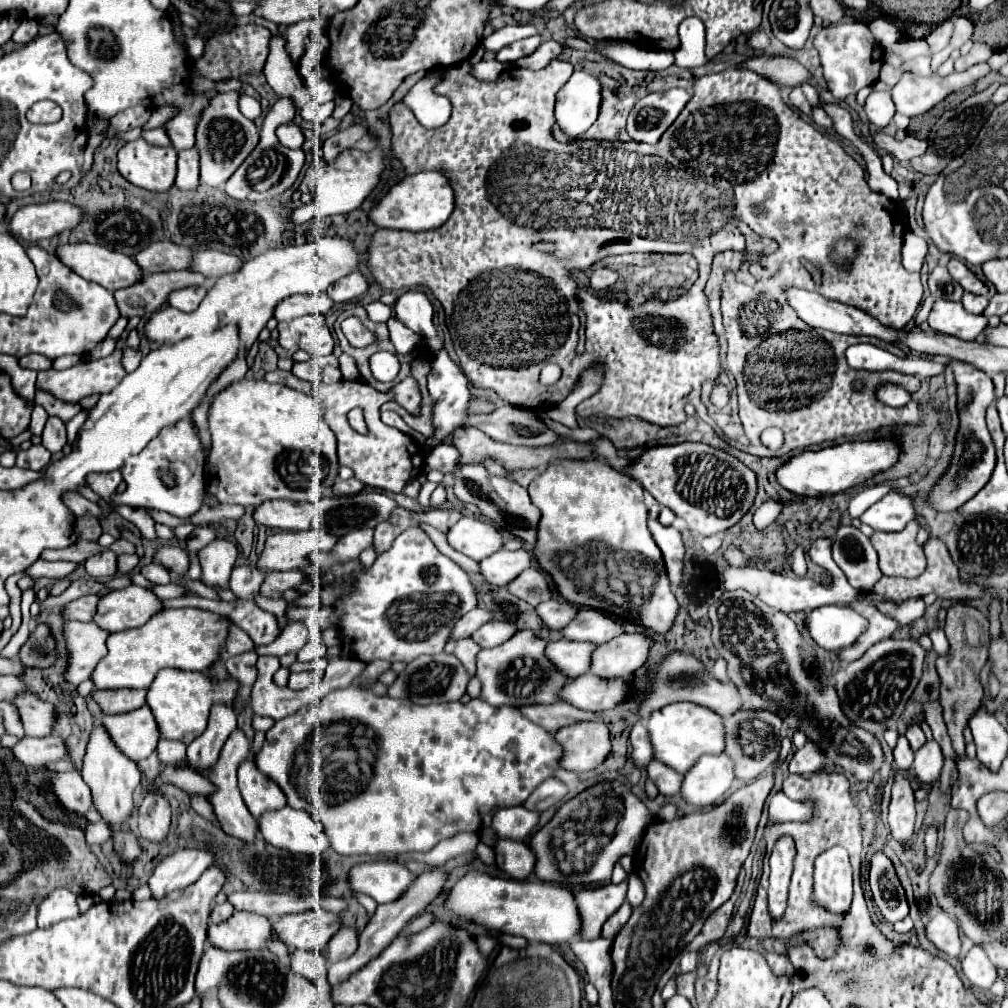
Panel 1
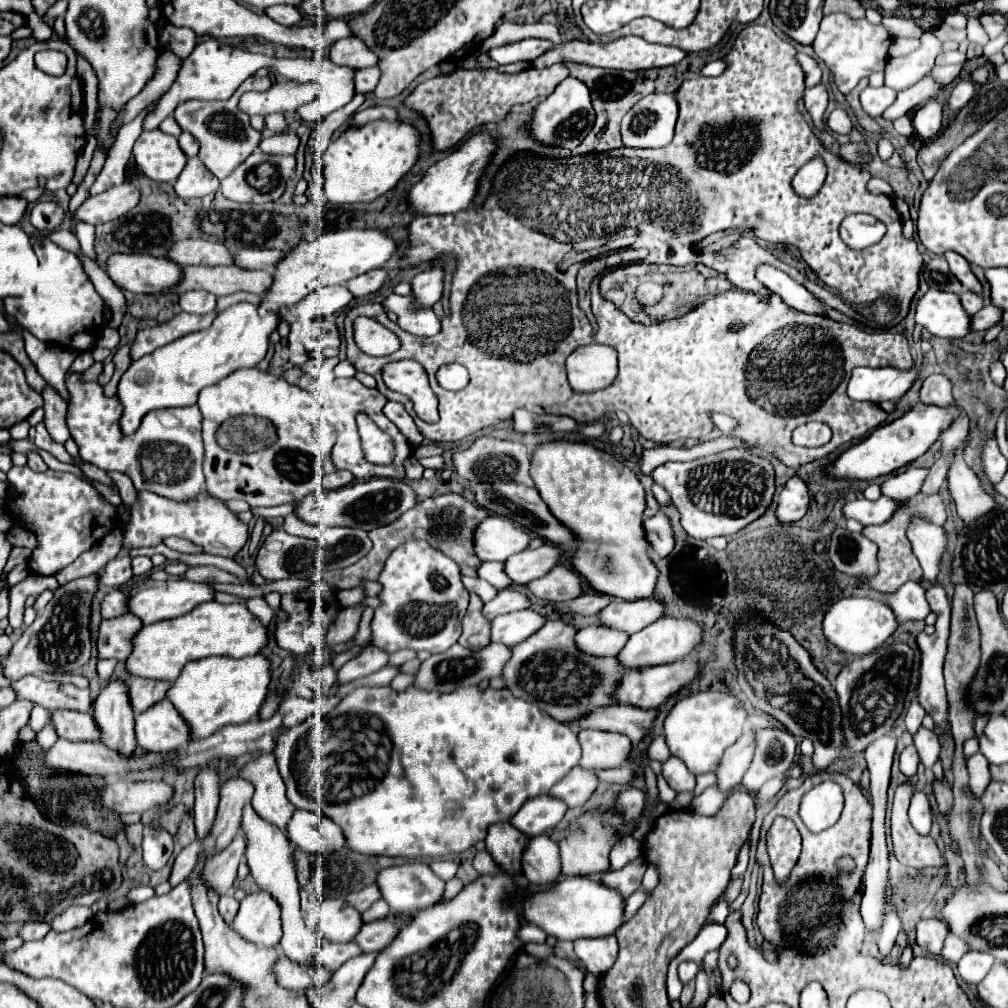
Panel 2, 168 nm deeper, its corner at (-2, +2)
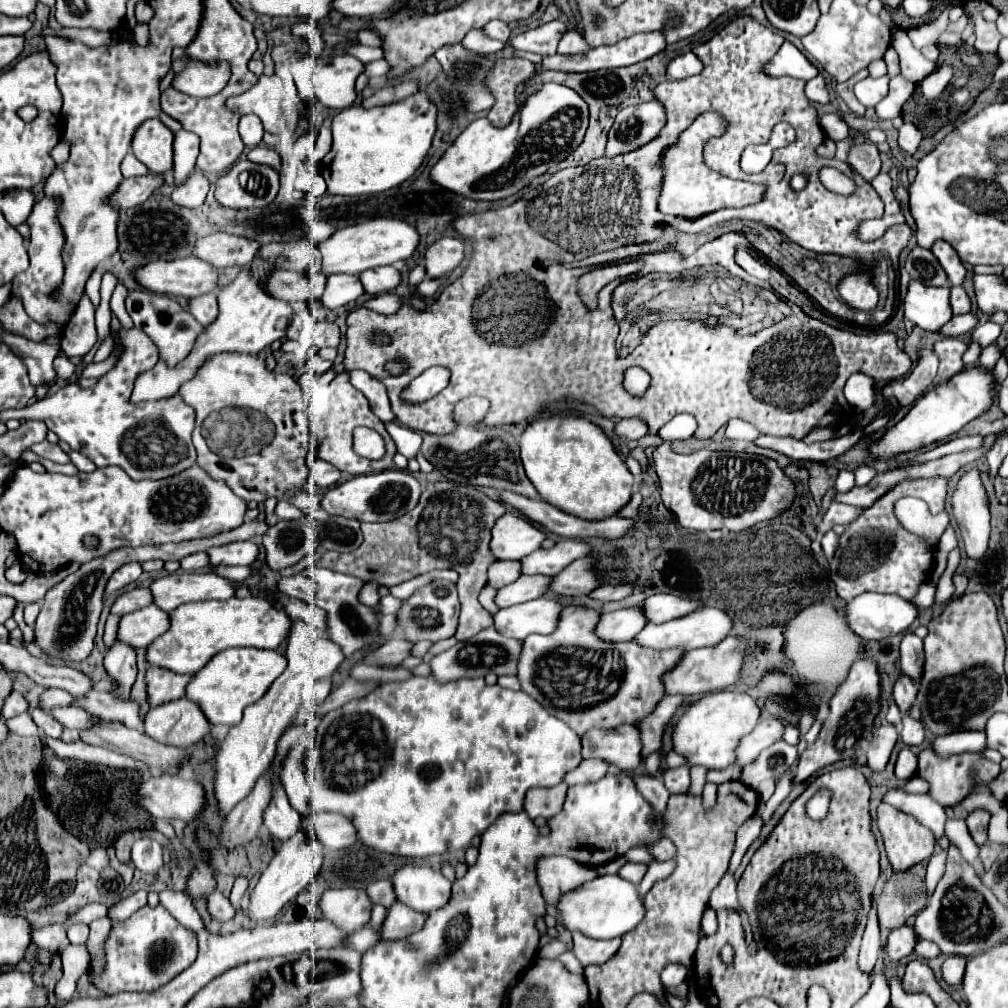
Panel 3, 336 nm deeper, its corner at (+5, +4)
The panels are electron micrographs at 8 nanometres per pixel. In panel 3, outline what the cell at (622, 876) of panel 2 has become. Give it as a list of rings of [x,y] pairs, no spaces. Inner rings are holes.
[[[629,862],[629,864],[625,864],[621,868],[619,876],[625,878],[625,880],[629,880],[629,882],[633,882],[633,884],[639,884],[643,880],[645,872],[647,872],[647,864],[633,864],[633,862]]]

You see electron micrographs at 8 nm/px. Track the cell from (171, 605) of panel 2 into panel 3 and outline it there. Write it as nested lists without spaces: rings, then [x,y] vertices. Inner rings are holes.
[[[175,572],[157,578],[149,588],[155,604],[171,612],[187,602],[229,600],[235,596],[237,584],[215,572]]]

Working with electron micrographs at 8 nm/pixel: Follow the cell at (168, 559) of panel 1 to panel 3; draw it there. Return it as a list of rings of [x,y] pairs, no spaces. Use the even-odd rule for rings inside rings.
[[[277,596],[279,604],[285,608],[289,618],[293,620],[293,628],[287,640],[287,650],[285,658],[289,666],[273,682],[265,698],[257,700],[253,706],[249,706],[243,714],[243,720],[239,726],[231,728],[225,740],[221,742],[219,754],[217,754],[217,776],[215,776],[215,794],[221,806],[221,812],[227,814],[233,810],[233,806],[253,790],[257,778],[269,768],[277,754],[277,742],[283,736],[287,728],[293,726],[293,720],[297,716],[297,710],[301,706],[301,688],[305,686],[307,678],[311,682],[331,678],[339,664],[345,660],[345,654],[339,644],[335,644],[329,638],[329,628],[327,628],[327,612],[297,598],[289,596]]]

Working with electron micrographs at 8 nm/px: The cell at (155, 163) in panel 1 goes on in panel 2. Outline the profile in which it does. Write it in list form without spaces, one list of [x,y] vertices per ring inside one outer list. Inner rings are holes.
[[[160,130],[142,132],[134,144],[136,168],[154,182],[174,182],[186,164],[178,140]]]

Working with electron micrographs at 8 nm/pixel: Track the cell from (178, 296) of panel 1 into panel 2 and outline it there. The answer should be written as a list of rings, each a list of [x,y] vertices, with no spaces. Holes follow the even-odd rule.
[[[194,290],[194,292],[184,292],[180,294],[180,300],[178,300],[180,308],[184,312],[190,312],[190,314],[208,314],[216,308],[216,296],[210,294],[210,292],[204,292],[204,290]]]

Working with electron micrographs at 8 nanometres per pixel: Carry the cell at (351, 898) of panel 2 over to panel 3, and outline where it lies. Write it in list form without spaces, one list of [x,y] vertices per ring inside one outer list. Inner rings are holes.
[[[377,880],[377,882],[369,884],[367,890],[369,890],[369,898],[373,898],[375,904],[383,904],[385,908],[391,908],[397,902],[393,884],[389,880]]]

